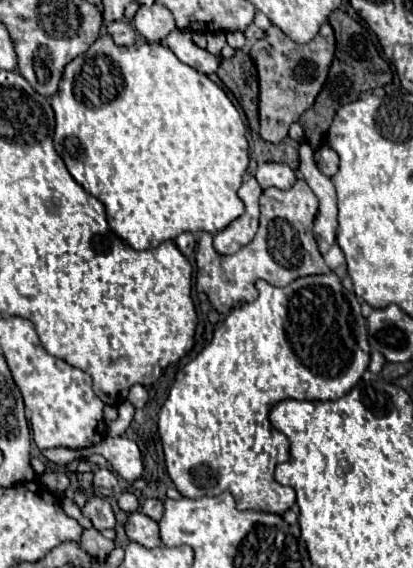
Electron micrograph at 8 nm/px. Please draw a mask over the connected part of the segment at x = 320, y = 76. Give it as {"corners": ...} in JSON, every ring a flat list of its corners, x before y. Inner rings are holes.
{"corners":[[323,23,317,37,305,45,293,43,279,27,269,27,267,37,255,41,247,49,247,55,255,63,259,77,259,135,265,141,281,141,287,135,291,123,295,123,303,115,303,111,307,111,315,103,327,79,329,65,333,61,333,51,335,37,329,23]]}

